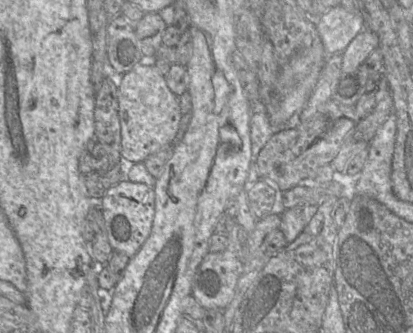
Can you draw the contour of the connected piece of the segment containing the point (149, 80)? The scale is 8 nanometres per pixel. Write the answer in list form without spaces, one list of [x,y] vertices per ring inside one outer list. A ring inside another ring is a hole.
[[[137,64],[131,71],[117,77],[118,114],[121,127],[121,157],[126,165],[143,163],[149,156],[173,145],[178,133],[182,113],[176,96],[168,88],[165,76],[161,75],[153,64]]]

